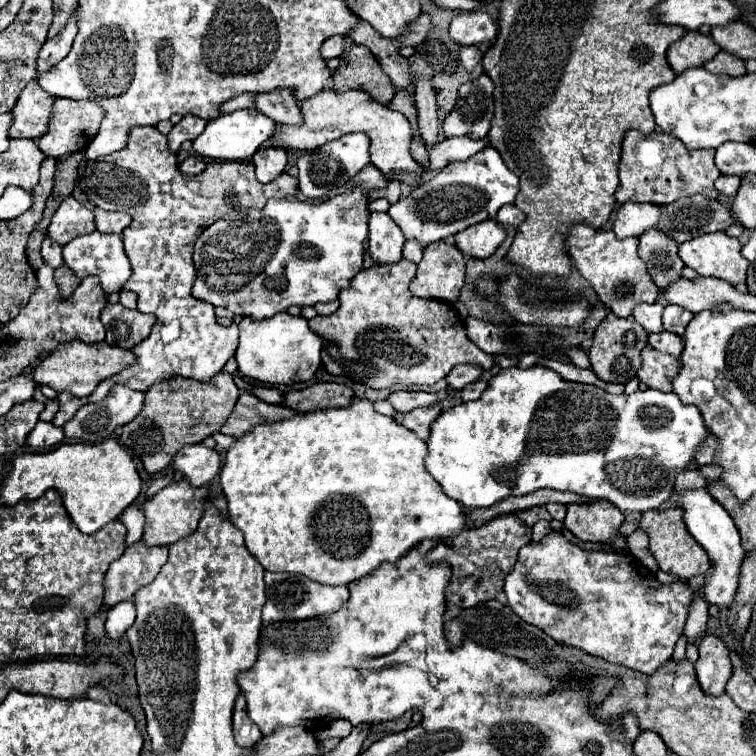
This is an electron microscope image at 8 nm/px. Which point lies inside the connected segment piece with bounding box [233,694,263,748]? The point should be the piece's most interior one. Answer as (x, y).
(246, 733)

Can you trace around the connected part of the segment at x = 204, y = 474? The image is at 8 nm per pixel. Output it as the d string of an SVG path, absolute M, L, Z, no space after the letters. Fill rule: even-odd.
M197 444L183 446L181 452L175 454L171 466L173 470L179 470L191 486L203 486L209 484L221 472L223 460L215 450Z

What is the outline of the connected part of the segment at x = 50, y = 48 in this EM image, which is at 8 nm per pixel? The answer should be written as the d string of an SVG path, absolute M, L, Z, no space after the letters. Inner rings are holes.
M75 16L69 18L65 30L57 36L57 40L47 40L39 52L39 58L37 58L37 74L41 72L49 72L49 68L53 68L57 62L61 62L67 54L69 54L69 48L73 44L73 38L77 34L77 26L75 26Z

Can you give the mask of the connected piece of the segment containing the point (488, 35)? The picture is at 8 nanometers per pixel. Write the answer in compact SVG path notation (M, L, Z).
M459 12L451 20L449 36L463 46L491 42L497 36L497 26L485 12Z

